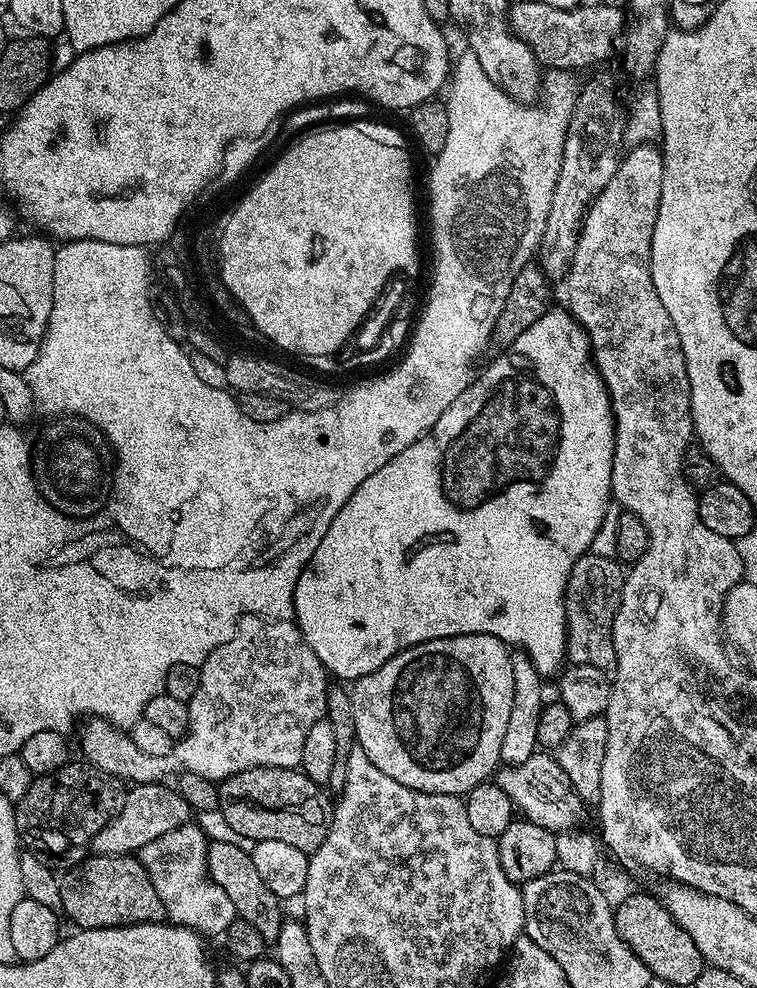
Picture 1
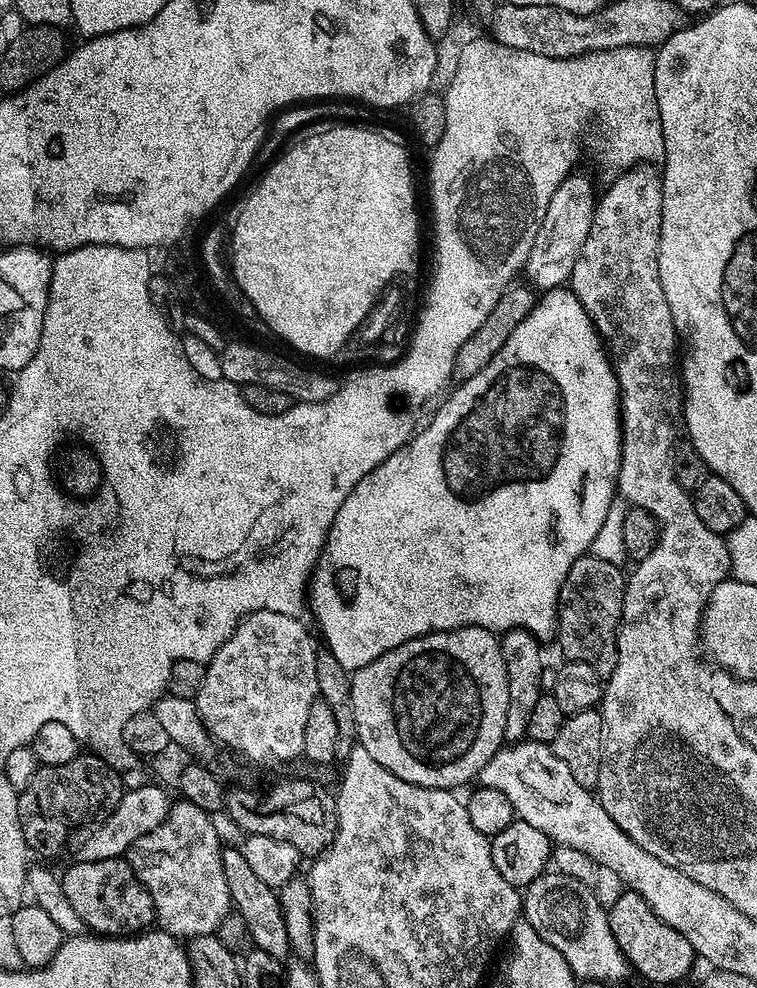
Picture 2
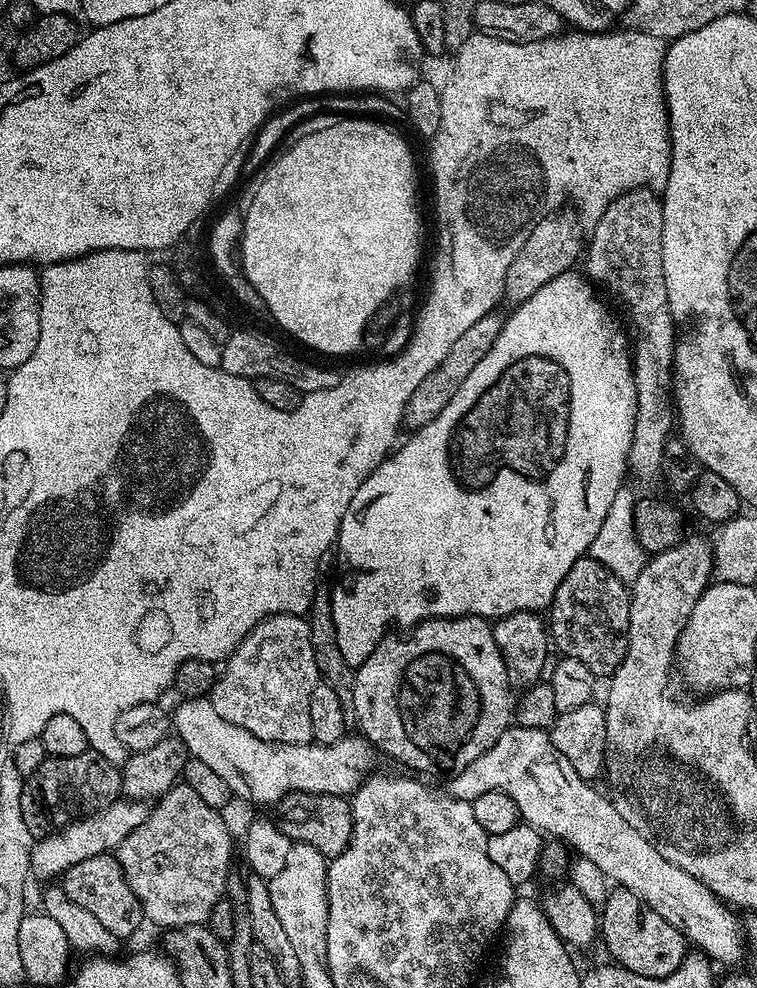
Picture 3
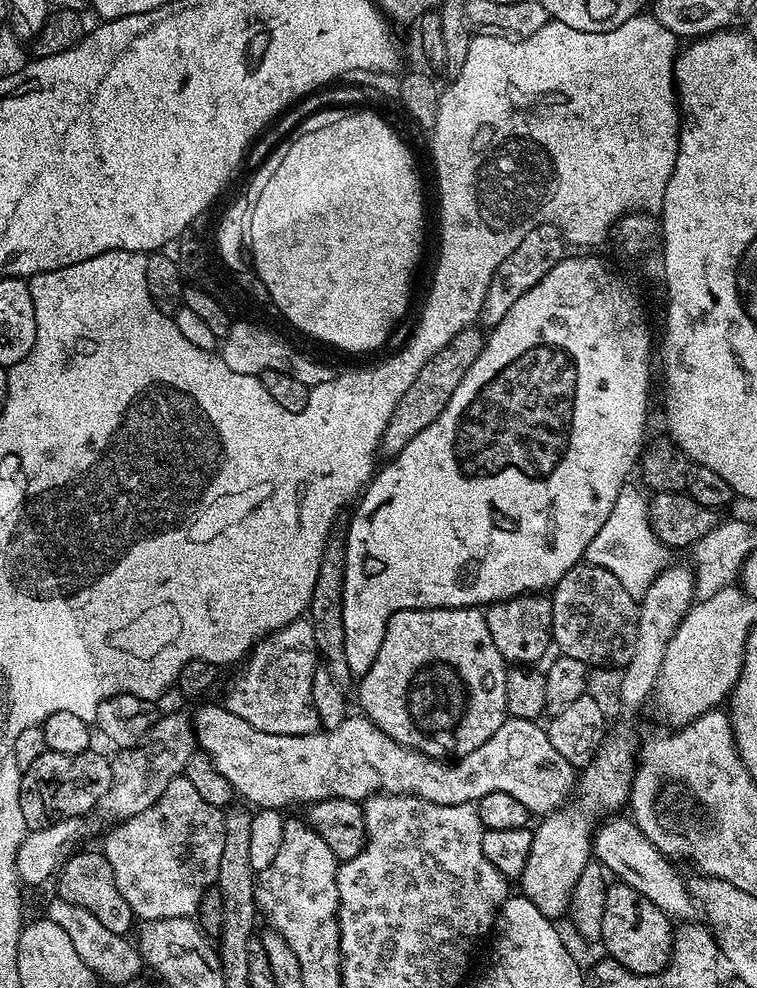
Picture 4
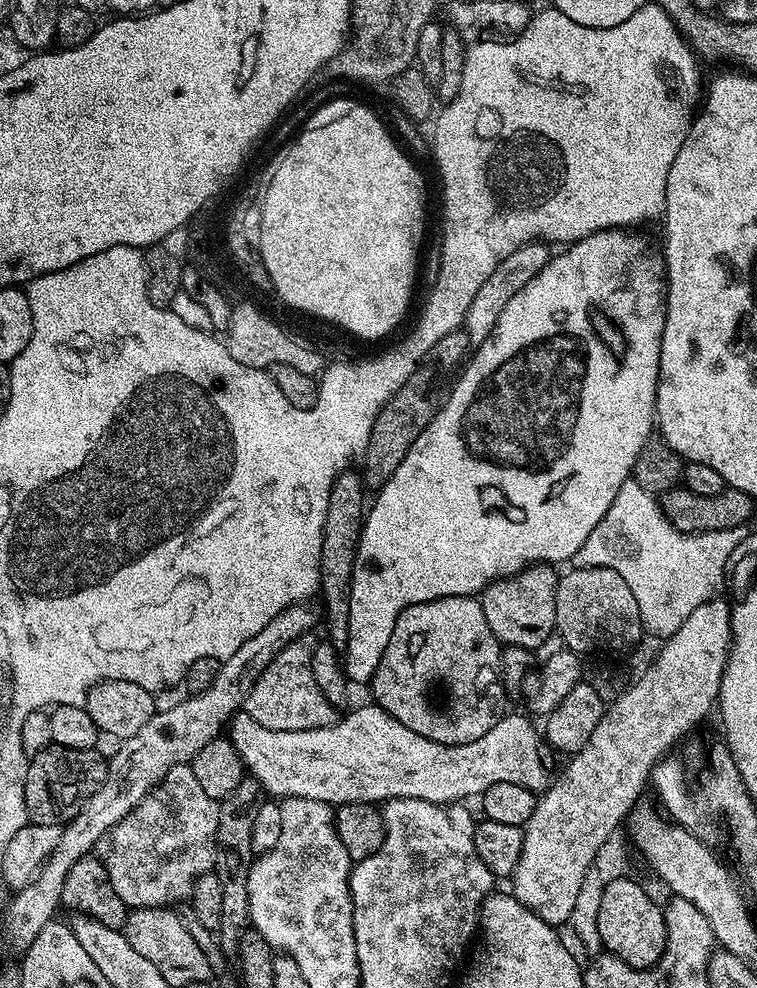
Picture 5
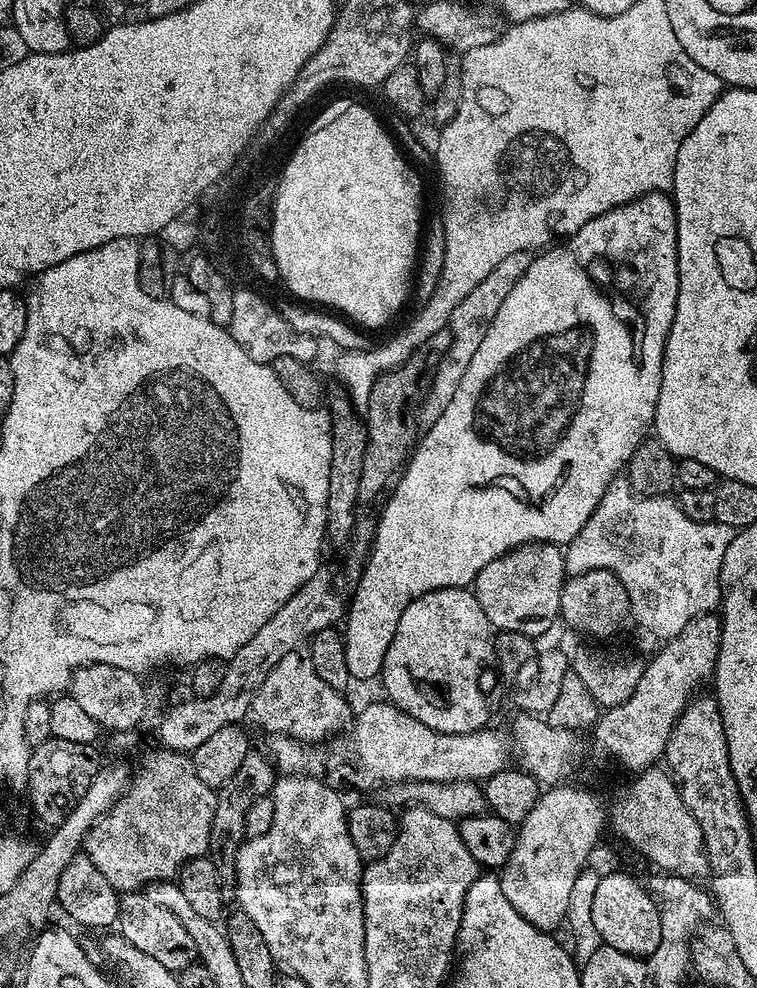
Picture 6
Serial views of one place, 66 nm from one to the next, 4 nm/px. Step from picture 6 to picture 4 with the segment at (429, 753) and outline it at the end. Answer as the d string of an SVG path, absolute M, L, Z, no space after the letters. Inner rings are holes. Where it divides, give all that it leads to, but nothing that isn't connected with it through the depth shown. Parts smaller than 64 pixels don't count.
M219 703L216 704L202 705L196 716L194 715L194 731L199 751L210 757L214 766L226 778L226 782L230 782L233 793L239 799L241 796L242 799L256 804L252 806L257 809L284 810L287 804L292 804L295 800L301 806L334 798L363 802L381 792L421 796L442 806L458 806L472 804L486 798L486 794L491 792L501 792L518 798L518 802L526 806L529 814L536 815L537 812L537 817L543 818L549 812L565 807L569 799L567 796L574 792L574 785L578 780L577 769L573 768L570 762L566 762L566 758L562 758L562 754L558 754L554 746L550 746L547 731L535 720L505 719L504 724L498 726L498 730L494 730L494 734L486 738L482 746L478 746L478 750L470 750L470 754L445 762L423 756L421 752L415 752L413 748L392 740L363 714L349 715L348 719L342 722L342 726L337 728L291 736L258 730L250 726L246 718L238 718L238 714Z

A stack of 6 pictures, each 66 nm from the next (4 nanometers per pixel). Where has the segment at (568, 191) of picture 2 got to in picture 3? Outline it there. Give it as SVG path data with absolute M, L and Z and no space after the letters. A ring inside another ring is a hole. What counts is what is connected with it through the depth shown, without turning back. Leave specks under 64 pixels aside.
M557 210L551 213L540 220L538 226L534 226L530 238L526 238L522 250L518 250L514 262L510 264L510 270L506 270L503 299L509 300L509 305L515 306L526 302L526 298L530 298L530 294L537 290L542 290L546 282L577 267L582 256L582 240L579 240L581 225L575 211L564 211Z

